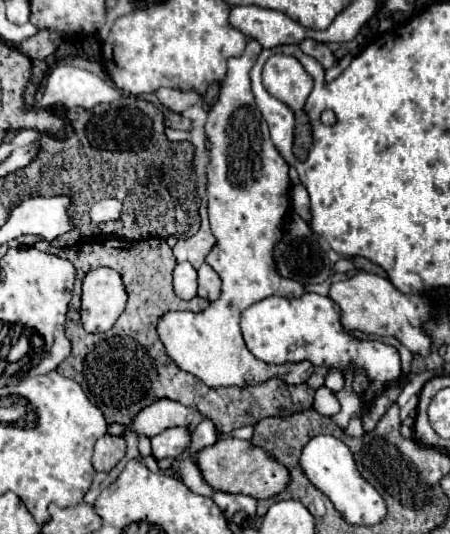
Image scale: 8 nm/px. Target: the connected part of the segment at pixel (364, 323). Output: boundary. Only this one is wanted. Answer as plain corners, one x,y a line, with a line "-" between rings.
357,271
349,279
333,283
329,287
329,297
339,305
341,325
345,329
357,329
357,331
375,333
375,335
391,335
391,337
397,337
411,353
417,351
419,355
429,355
431,337
427,337
421,331
421,325
431,311
431,305
427,299
419,295
407,297
401,291
397,291
391,285
391,281
367,271

